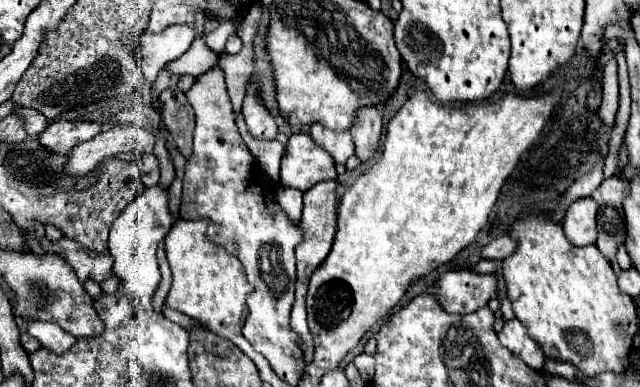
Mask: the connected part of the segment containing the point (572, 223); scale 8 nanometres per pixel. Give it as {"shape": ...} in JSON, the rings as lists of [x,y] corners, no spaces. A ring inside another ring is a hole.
{"shape":[[[592,197],[574,199],[564,215],[564,233],[574,245],[592,245],[596,241],[596,211],[598,203]]]}

